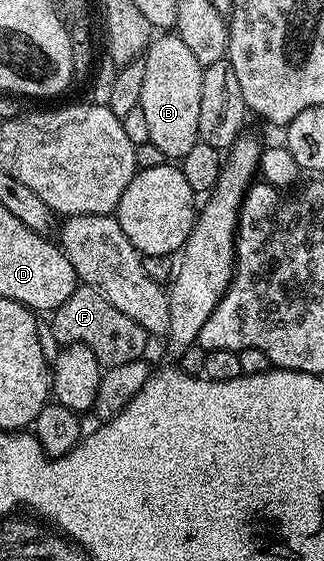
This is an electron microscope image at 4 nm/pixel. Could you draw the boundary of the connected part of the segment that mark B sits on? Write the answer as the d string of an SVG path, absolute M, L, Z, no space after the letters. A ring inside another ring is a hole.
M160 34L149 40L142 61L145 78L139 108L142 114L146 114L150 129L148 143L158 146L169 161L183 161L200 138L198 109L202 102L202 74L205 67L177 34Z

